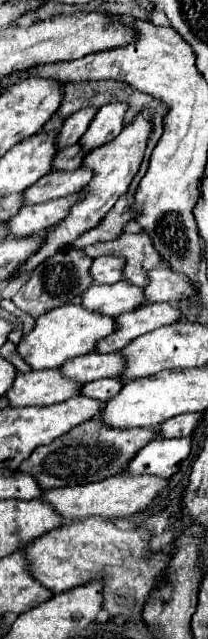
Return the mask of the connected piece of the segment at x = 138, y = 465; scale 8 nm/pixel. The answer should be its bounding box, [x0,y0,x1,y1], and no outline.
[126,437,192,477]

